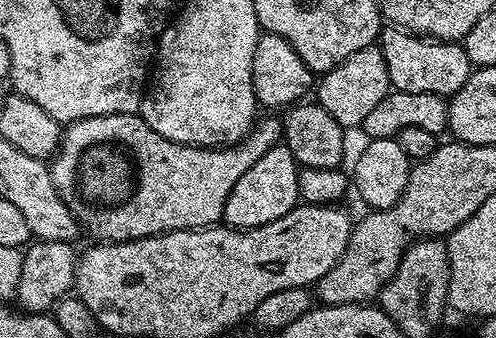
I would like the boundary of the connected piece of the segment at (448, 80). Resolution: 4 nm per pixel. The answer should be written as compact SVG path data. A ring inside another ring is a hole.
M388 25L380 33L377 45L385 56L385 68L389 68L392 87L401 92L429 92L450 96L462 88L465 80L469 80L473 69L469 56L465 56L458 41L432 40L398 26Z

